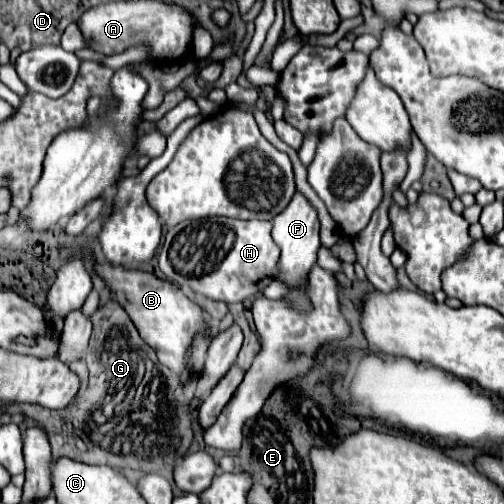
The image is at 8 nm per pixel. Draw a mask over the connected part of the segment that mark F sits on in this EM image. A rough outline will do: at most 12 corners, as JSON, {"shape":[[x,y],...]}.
{"shape":[[296,191],[274,217],[280,279],[308,309],[306,277],[320,247],[318,213]]}

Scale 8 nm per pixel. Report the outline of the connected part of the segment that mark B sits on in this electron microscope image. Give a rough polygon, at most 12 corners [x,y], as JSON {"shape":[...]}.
{"shape":[[96,263],[112,299],[178,377],[208,327],[178,285]]}

